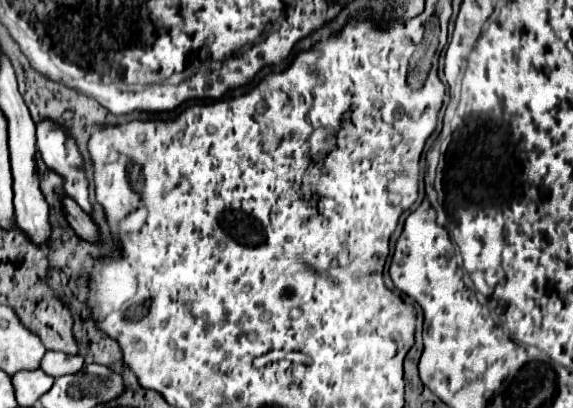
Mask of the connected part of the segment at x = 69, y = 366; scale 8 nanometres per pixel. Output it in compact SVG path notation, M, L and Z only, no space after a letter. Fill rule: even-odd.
M46 352L44 358L40 360L40 368L52 378L76 374L82 368L82 364L84 360L80 360L80 356L68 356L64 352Z

